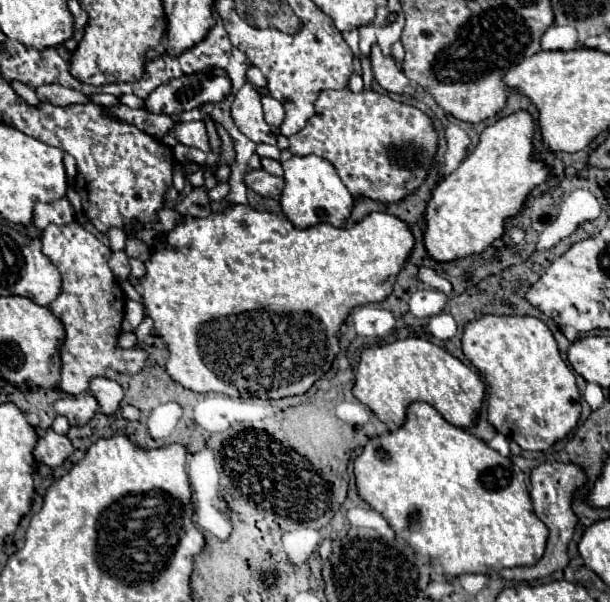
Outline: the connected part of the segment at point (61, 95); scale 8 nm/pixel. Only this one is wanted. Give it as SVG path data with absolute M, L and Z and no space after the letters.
M40 85L34 89L40 101L48 101L52 105L74 105L74 103L88 103L86 95L62 85Z

